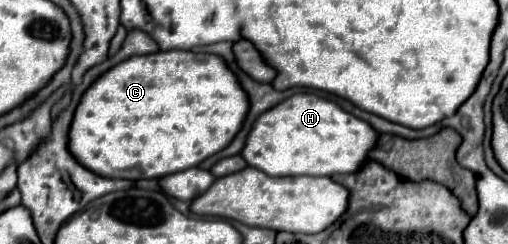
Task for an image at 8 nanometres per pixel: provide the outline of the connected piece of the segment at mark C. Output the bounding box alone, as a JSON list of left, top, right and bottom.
[69,51,249,181]

